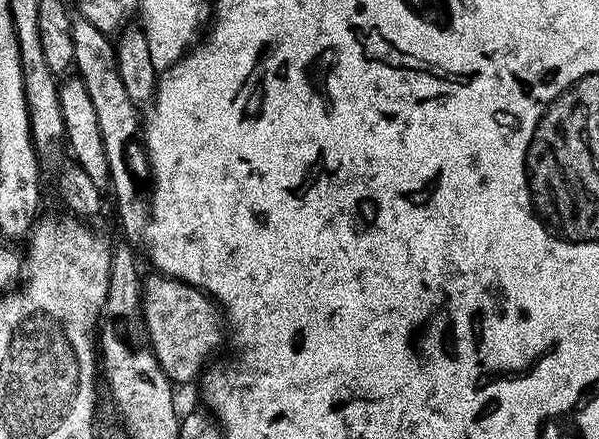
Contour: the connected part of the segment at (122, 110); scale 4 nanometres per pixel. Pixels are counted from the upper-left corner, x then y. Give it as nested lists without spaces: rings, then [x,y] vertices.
[[[75,19],[71,22],[71,39],[73,43],[73,55],[75,56],[73,65],[78,76],[82,77],[85,83],[85,91],[89,91],[89,100],[93,103],[93,111],[97,111],[97,127],[101,129],[101,139],[105,143],[105,159],[109,163],[110,188],[115,188],[115,209],[119,212],[119,225],[123,228],[122,236],[128,242],[136,243],[144,240],[147,225],[151,222],[151,206],[146,192],[139,190],[139,185],[135,182],[135,177],[131,174],[131,169],[127,166],[127,144],[135,137],[135,132],[140,132],[141,117],[140,110],[135,102],[125,95],[125,83],[121,83],[121,75],[117,71],[117,59],[115,58],[115,47],[112,38],[106,33],[100,33],[97,27],[93,27],[88,21]]]

